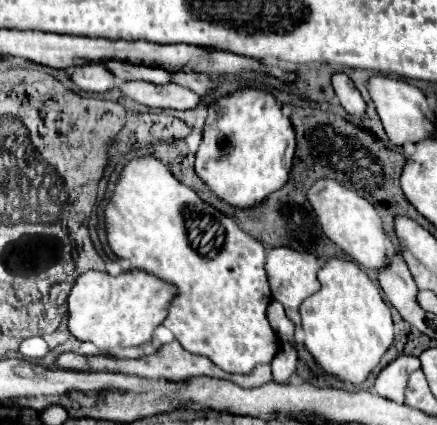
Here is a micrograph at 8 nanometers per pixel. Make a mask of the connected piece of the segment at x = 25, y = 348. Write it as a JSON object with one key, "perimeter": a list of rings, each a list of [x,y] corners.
{"perimeter":[[[34,336],[34,338],[28,338],[20,344],[20,354],[24,358],[42,358],[48,354],[48,344],[44,342],[44,338],[40,336]]]}

